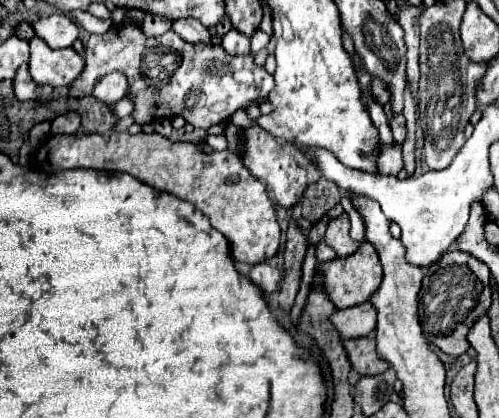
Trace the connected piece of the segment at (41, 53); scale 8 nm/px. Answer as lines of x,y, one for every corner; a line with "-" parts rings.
39,36
31,38
31,60
29,70
37,84
49,86
67,86
71,84
85,68
83,58
73,48
53,50

